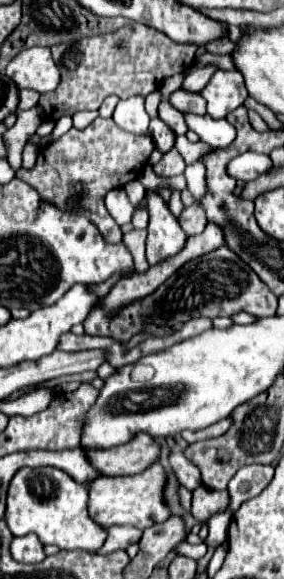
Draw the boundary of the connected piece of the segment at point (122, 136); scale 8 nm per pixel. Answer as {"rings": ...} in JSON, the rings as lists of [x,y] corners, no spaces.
{"rings":[[[97,117],[85,129],[69,129],[59,141],[49,143],[47,149],[37,153],[37,163],[31,169],[21,167],[17,177],[35,187],[47,203],[61,207],[61,211],[87,217],[99,229],[103,239],[115,245],[121,241],[123,233],[105,209],[105,195],[111,189],[133,181],[147,165],[153,149],[155,145],[149,135],[133,135],[119,129],[111,119]]]}

